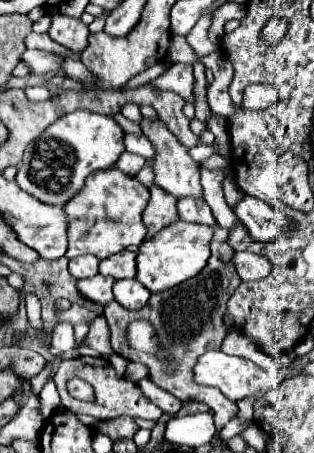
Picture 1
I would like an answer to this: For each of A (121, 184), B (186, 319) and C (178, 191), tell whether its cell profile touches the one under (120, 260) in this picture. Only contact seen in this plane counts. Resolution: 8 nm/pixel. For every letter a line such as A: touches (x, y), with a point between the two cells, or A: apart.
A: touches (113, 254)
B: apart
C: apart

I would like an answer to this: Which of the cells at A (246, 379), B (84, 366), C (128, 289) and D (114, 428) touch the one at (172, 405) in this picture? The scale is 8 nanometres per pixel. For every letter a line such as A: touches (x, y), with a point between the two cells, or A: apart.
A: apart
B: touches (149, 399)
C: apart
D: apart

